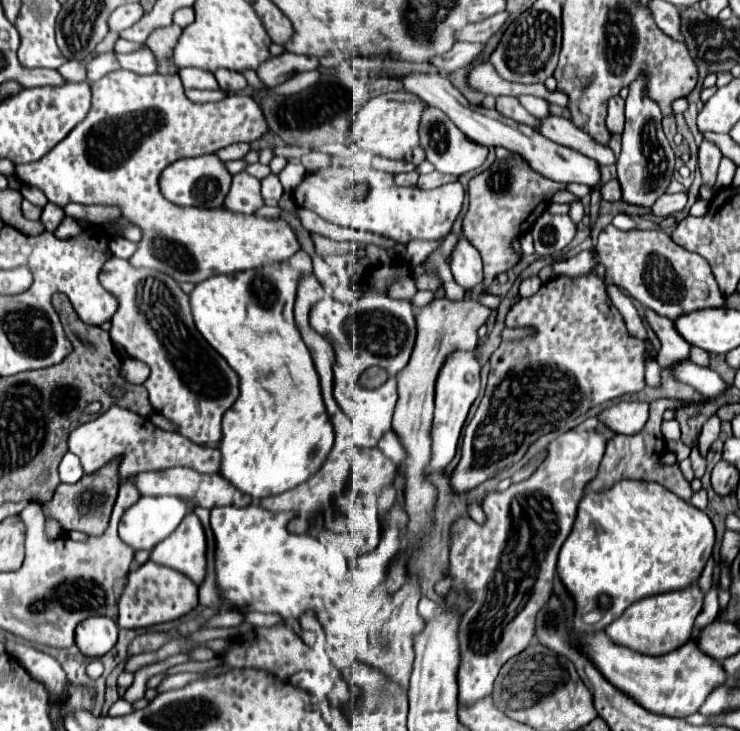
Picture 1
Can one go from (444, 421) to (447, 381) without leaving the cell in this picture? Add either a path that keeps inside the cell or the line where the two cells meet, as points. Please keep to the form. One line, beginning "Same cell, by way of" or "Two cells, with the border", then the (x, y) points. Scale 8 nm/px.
Same cell, by way of (440, 401)

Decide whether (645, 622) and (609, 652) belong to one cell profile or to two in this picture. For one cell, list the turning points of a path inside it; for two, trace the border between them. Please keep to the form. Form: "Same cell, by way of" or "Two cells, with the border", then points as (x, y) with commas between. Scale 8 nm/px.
Two cells, with the border (605, 632), (613, 643), (627, 647), (627, 649), (632, 649), (640, 654), (655, 657), (672, 653), (675, 649), (686, 645), (695, 637)

